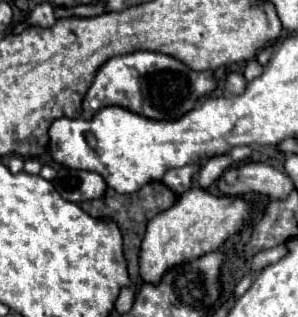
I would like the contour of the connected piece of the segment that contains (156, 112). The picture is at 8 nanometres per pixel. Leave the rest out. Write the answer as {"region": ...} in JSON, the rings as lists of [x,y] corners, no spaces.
{"region":[[[135,51],[109,59],[95,75],[83,99],[83,119],[93,119],[103,107],[123,107],[153,121],[173,121],[189,113],[199,99],[215,91],[213,71],[193,71],[179,59],[155,51]]]}

